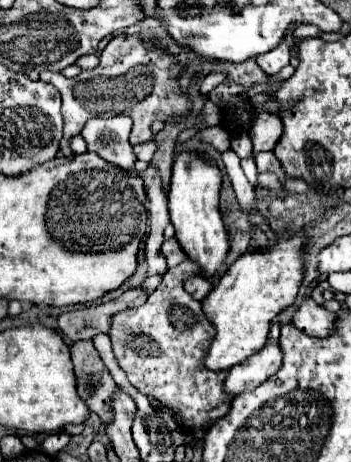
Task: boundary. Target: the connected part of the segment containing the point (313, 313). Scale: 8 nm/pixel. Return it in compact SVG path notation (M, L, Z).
M305 299L295 313L293 325L311 337L327 337L329 333L333 333L335 321L335 313L327 311L325 307L319 307L313 299Z

